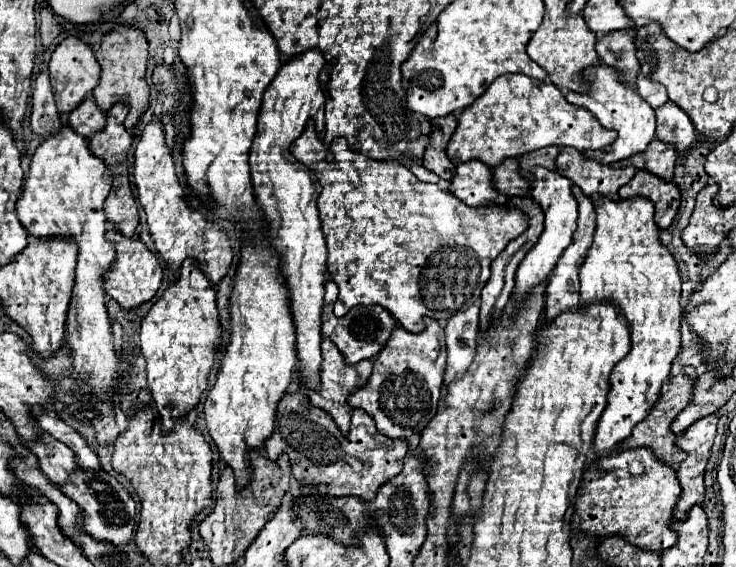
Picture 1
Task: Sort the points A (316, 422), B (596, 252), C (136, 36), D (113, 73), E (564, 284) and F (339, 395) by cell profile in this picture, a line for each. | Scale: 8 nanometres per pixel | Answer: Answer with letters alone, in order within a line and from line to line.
A
B
C D
E
F

